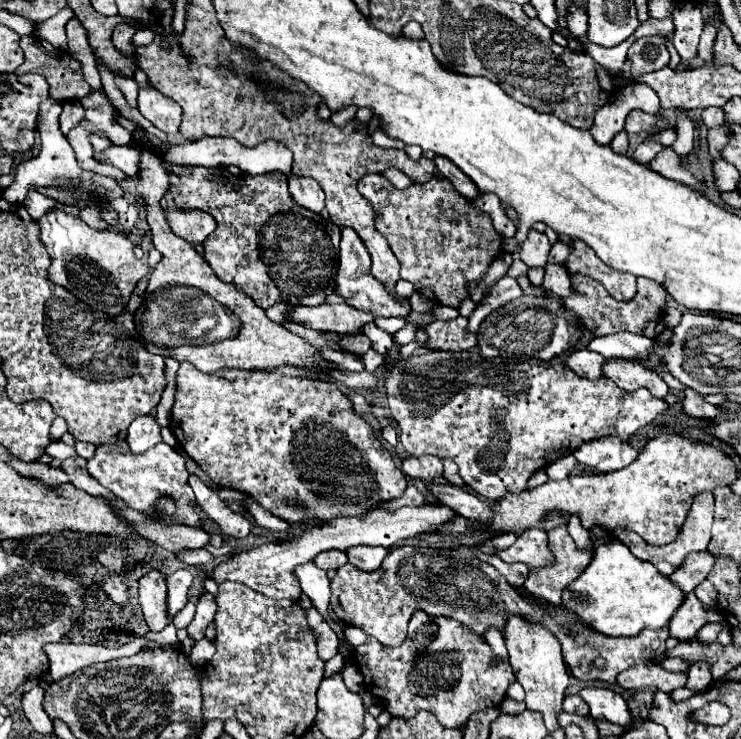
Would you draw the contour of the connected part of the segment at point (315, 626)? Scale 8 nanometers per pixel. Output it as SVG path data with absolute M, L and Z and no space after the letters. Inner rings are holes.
M315 606L307 608L307 624L311 626L311 630L315 632L315 640L317 640L317 650L319 650L319 658L329 660L337 654L339 650L339 638L335 634L335 630L329 626L329 622L319 614L319 610Z

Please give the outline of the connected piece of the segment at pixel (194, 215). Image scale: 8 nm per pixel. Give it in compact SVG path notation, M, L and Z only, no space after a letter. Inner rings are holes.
M167 210L169 228L189 244L201 244L217 226L215 218L203 210Z

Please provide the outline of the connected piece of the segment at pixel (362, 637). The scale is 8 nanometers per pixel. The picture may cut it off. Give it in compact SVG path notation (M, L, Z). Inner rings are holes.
M348 626L344 630L344 635L353 648L364 644L367 639L367 635L363 630L353 626Z

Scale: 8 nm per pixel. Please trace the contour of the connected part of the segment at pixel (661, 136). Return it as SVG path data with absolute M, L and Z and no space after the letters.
M673 126L665 130L662 130L661 133L648 135L645 138L644 142L658 141L659 143L661 143L663 147L670 147L672 146L676 138L677 138L677 131L676 131L676 128Z

